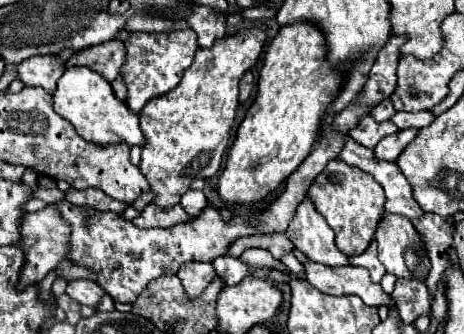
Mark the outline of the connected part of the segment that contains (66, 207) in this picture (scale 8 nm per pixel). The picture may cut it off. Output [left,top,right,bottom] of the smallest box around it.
[57,36,407,304]

